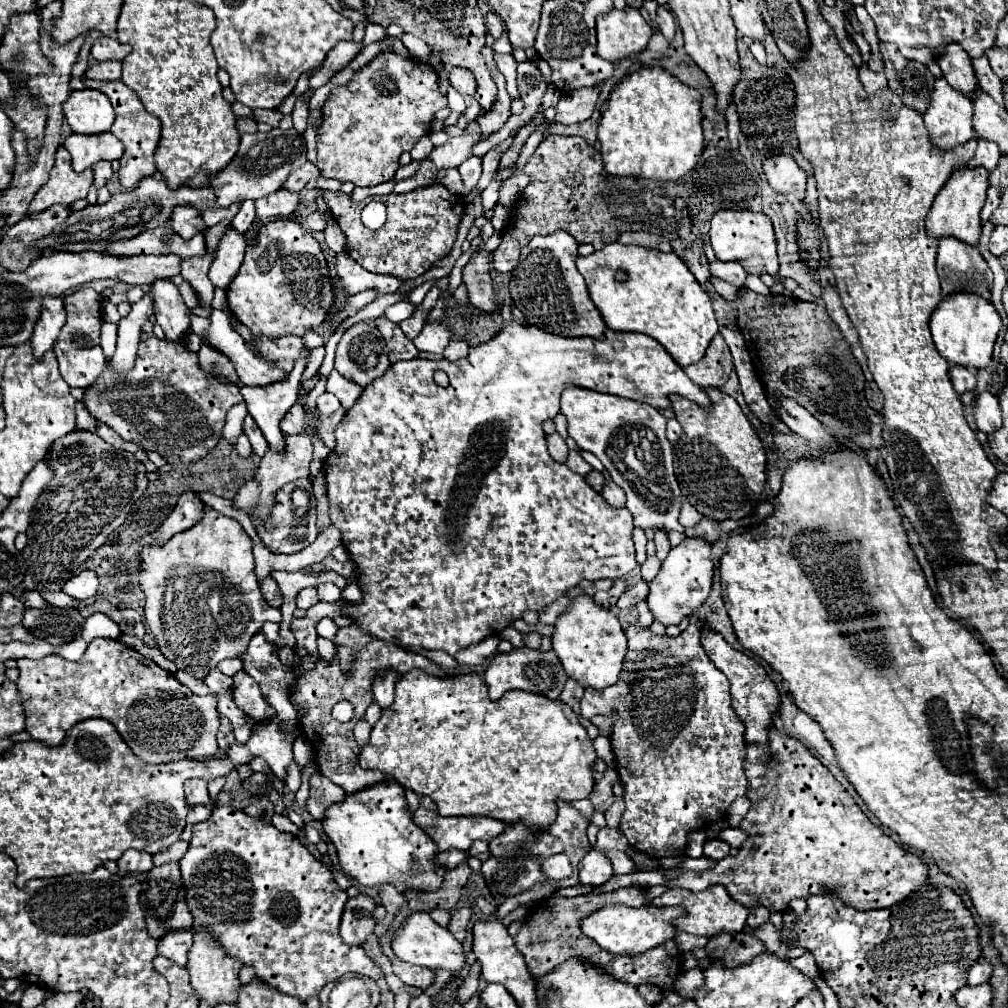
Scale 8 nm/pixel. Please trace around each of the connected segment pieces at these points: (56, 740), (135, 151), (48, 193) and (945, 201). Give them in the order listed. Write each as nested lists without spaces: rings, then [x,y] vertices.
[[[95,638],[77,662],[61,656],[17,660],[19,698],[25,712],[25,730],[33,740],[59,746],[69,728],[87,718],[105,718],[123,736],[127,746],[147,764],[165,764],[185,758],[217,754],[217,698],[197,696],[171,672],[119,640]]]
[[[83,78],[83,82],[85,82],[85,88],[95,88],[99,92],[103,92],[115,108],[117,118],[115,118],[115,124],[111,128],[111,134],[115,134],[125,144],[125,154],[119,160],[121,162],[119,182],[125,188],[133,188],[139,180],[143,180],[147,176],[153,176],[157,172],[153,156],[155,156],[155,150],[157,150],[157,144],[159,144],[159,138],[161,138],[161,122],[153,114],[147,114],[147,110],[143,108],[143,104],[139,100],[139,96],[135,92],[131,92],[121,80],[95,82],[95,80]]]
[[[59,146],[55,154],[55,164],[49,172],[49,180],[43,188],[37,190],[35,198],[29,204],[27,214],[37,214],[47,210],[53,204],[71,204],[79,198],[85,198],[89,188],[93,184],[93,170],[85,170],[77,174],[71,168],[71,156],[65,152],[63,146]]]
[[[955,168],[951,178],[945,182],[945,186],[939,190],[927,218],[927,234],[933,238],[941,238],[941,236],[955,236],[967,244],[977,244],[979,236],[981,236],[981,220],[979,220],[979,212],[985,204],[985,192],[989,188],[989,174],[983,168]]]

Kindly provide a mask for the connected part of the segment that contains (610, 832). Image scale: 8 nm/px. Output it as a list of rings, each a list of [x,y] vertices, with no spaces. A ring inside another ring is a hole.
[[[605,826],[605,828],[599,830],[597,844],[603,850],[629,850],[627,840],[623,838],[621,830],[619,828],[609,828],[609,826]]]

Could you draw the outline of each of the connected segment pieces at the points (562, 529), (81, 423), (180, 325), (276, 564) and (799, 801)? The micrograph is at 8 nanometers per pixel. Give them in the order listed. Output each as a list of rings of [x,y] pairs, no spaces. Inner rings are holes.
[[[509,320],[501,326],[497,336],[489,342],[469,348],[469,354],[457,362],[449,360],[401,360],[391,364],[387,374],[365,386],[361,396],[357,398],[355,406],[345,414],[345,418],[335,428],[337,446],[325,458],[325,474],[327,474],[327,496],[329,496],[329,516],[333,526],[337,526],[343,534],[343,546],[351,554],[353,562],[359,568],[359,582],[363,588],[363,602],[361,604],[347,604],[345,614],[357,622],[367,632],[375,634],[385,642],[393,642],[399,646],[421,646],[427,650],[445,650],[447,654],[457,654],[459,650],[485,640],[487,636],[495,634],[495,628],[507,628],[511,620],[521,618],[525,610],[543,610],[547,604],[561,598],[569,588],[577,586],[581,580],[601,580],[601,578],[625,578],[635,566],[635,546],[631,540],[633,532],[633,518],[631,512],[623,508],[607,506],[603,496],[587,486],[585,478],[569,470],[565,464],[555,462],[547,452],[547,442],[541,424],[547,418],[553,418],[559,412],[559,396],[567,386],[583,386],[605,394],[615,394],[621,398],[637,400],[651,404],[653,408],[669,408],[671,394],[679,394],[687,400],[697,402],[701,408],[709,406],[707,394],[693,384],[687,374],[681,370],[677,362],[671,362],[667,350],[645,334],[623,334],[615,330],[605,330],[603,340],[595,340],[589,336],[567,338],[549,334],[531,326],[527,320]],[[437,370],[447,372],[449,386],[441,388],[435,384],[433,374]]]
[[[77,402],[77,428],[81,430],[89,430],[89,432],[97,432],[97,420],[83,408],[83,404]]]
[[[155,280],[151,286],[155,298],[155,318],[165,338],[179,344],[191,332],[191,310],[185,306],[179,290],[169,280]]]
[[[259,540],[253,542],[253,554],[255,554],[255,572],[259,580],[263,580],[275,568],[287,568],[285,554],[275,554],[275,556],[269,554]]]
[[[775,726],[771,728],[773,730],[769,734],[767,746],[747,746],[743,766],[749,780],[747,798],[751,800],[751,808],[739,824],[739,828],[745,830],[747,840],[739,848],[737,856],[723,858],[713,868],[701,872],[683,872],[677,878],[667,878],[661,872],[635,872],[613,878],[663,878],[661,886],[687,888],[693,892],[721,884],[727,888],[731,898],[741,902],[743,906],[757,906],[759,898],[765,896],[779,912],[783,912],[793,898],[809,898],[813,894],[821,894],[825,888],[829,888],[831,892],[835,890],[835,896],[857,910],[889,908],[927,884],[927,866],[923,864],[923,860],[903,850],[891,836],[875,826],[803,742],[779,732]]]

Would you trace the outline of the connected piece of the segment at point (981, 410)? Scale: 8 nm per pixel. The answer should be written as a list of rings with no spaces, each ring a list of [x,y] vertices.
[[[981,392],[975,398],[975,422],[985,434],[993,434],[1001,426],[1001,408],[991,392]]]

